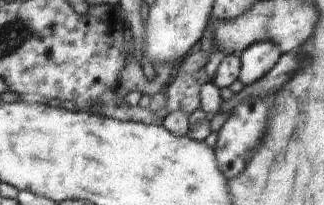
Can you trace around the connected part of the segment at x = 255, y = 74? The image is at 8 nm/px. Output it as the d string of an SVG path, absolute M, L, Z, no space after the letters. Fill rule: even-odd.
M260 41L250 45L241 54L240 74L237 78L244 85L259 81L268 74L282 56L274 43Z

